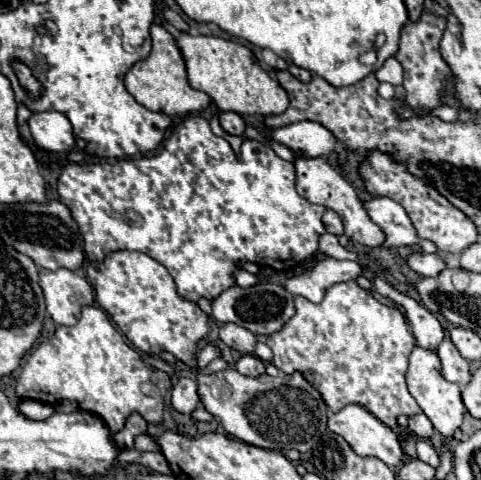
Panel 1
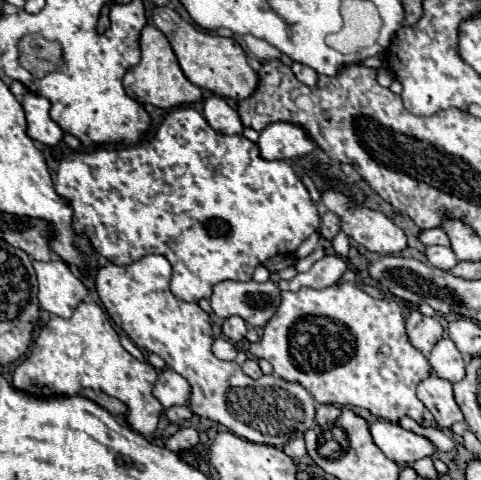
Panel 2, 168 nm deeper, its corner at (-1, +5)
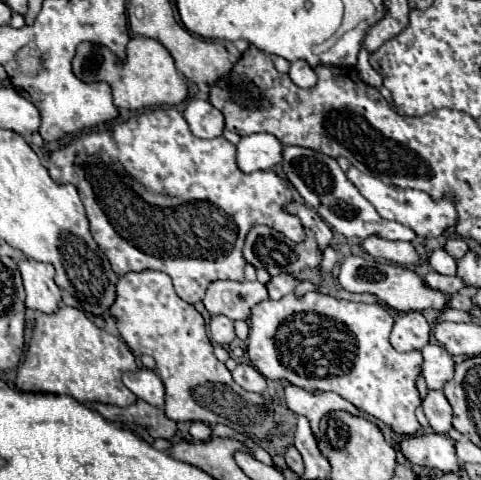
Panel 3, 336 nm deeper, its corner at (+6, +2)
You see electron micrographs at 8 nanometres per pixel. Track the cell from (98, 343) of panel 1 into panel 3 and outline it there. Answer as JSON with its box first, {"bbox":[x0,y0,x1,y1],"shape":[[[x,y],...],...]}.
{"bbox":[17,304,137,408],"shape":[[[61,304],[53,314],[39,314],[27,354],[17,370],[17,390],[67,394],[81,404],[103,402],[127,408],[137,396],[121,382],[123,372],[137,370],[135,356],[129,346],[95,326],[81,310]]]}

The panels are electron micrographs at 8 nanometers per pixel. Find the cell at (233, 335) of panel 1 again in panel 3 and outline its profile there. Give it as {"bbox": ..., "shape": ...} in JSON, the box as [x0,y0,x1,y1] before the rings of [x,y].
{"bbox":[209,316,235,346],"shape":[[[211,316],[209,332],[211,332],[211,340],[221,346],[229,346],[231,342],[235,342],[233,320],[229,320],[227,316]]]}

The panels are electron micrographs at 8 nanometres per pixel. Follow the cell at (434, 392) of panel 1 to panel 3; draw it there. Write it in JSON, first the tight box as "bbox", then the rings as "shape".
{"bbox":[423,390,453,434],"shape":[[[429,390],[429,394],[423,400],[423,410],[425,410],[425,416],[427,416],[431,428],[437,434],[447,434],[453,428],[451,426],[451,406],[443,392]]]}

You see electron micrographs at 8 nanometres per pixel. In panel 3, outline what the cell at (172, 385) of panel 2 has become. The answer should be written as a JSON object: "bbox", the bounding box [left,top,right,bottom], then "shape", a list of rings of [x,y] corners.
{"bbox":[123,368,165,408],"shape":[[[137,368],[133,372],[123,374],[123,384],[141,400],[149,402],[151,406],[163,408],[165,404],[165,388],[159,376],[149,368]]]}

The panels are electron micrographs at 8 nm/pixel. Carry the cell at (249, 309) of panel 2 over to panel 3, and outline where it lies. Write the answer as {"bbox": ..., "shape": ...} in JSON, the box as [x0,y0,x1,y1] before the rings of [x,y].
{"bbox":[203,280,265,320],"shape":[[[215,280],[207,286],[203,304],[209,310],[209,314],[223,314],[231,320],[247,320],[251,308],[265,298],[265,284]]]}

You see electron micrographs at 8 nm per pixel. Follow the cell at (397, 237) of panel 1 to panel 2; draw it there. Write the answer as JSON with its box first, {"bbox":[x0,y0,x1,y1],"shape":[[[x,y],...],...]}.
{"bbox":[418,227,450,247],"shape":[[[434,227],[434,229],[420,229],[418,239],[420,239],[424,245],[444,245],[444,247],[450,245],[448,235],[446,235],[442,229],[438,229],[438,227]]]}

